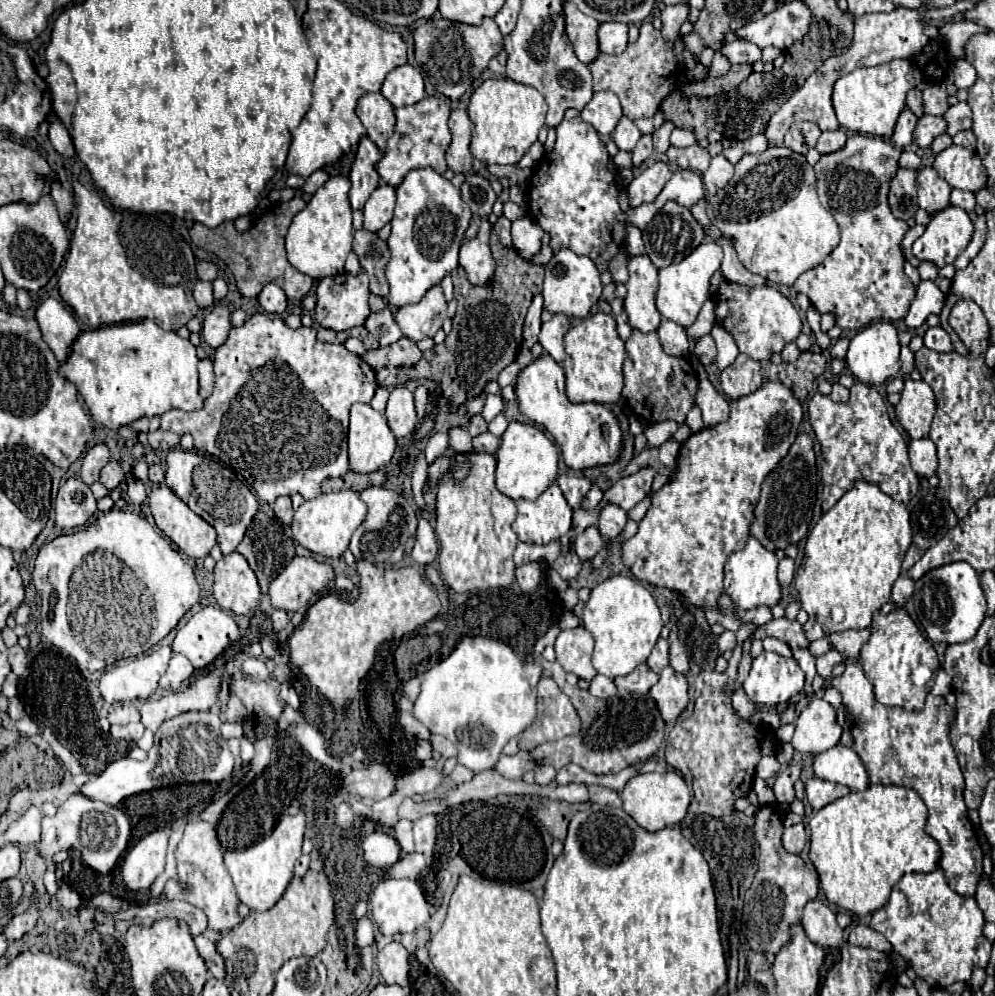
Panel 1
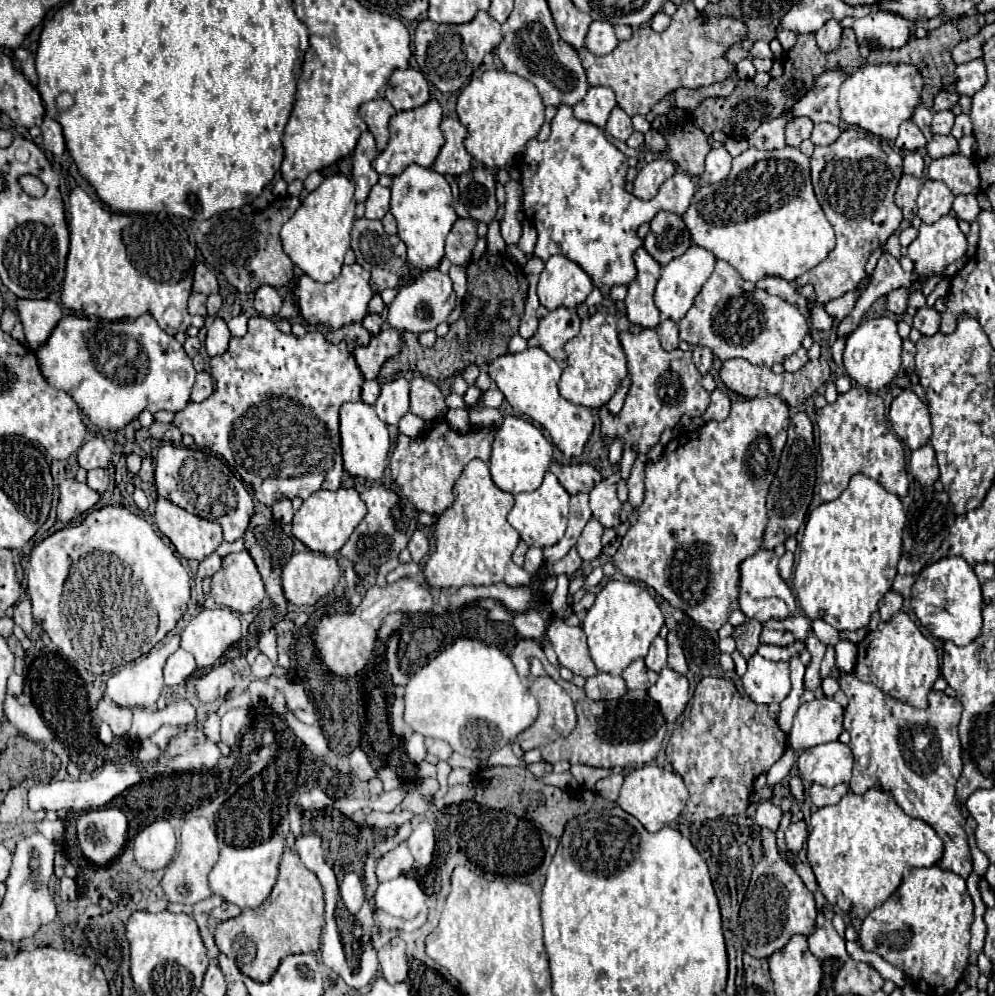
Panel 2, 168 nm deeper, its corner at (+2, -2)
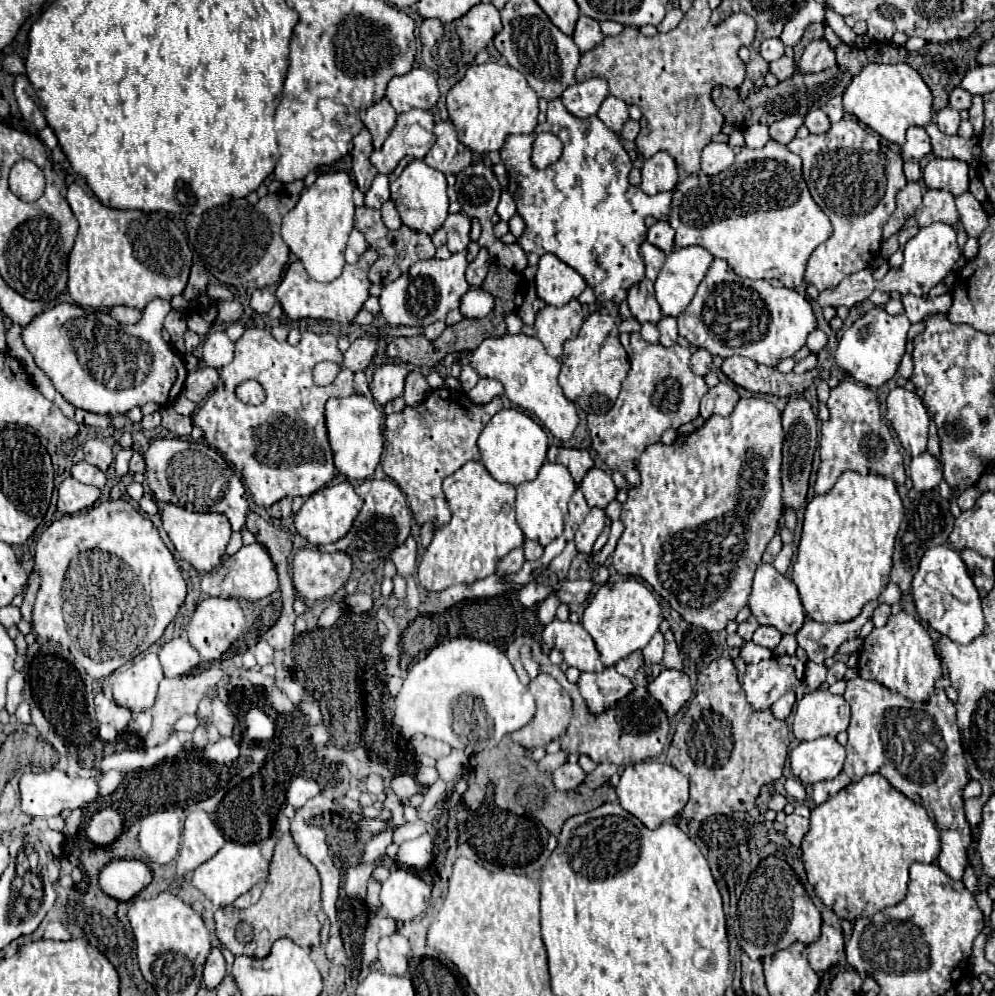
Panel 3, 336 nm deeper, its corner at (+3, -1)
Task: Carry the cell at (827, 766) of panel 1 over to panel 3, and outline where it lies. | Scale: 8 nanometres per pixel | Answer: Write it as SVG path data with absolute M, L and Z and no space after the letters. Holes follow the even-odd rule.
M831 736L799 742L791 754L791 772L803 784L815 784L819 780L831 780L843 770L845 748Z

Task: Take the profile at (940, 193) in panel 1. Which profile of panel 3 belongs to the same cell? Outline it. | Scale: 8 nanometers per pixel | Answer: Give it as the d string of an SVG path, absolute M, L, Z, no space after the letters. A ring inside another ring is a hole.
M927 190L923 196L923 204L915 212L915 220L921 228L931 226L935 222L955 226L959 222L955 196L947 190Z

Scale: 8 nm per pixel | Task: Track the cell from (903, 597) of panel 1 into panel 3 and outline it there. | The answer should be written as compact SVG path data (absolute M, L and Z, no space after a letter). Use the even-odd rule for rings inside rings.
M881 604L881 606L873 612L873 618L871 618L871 620L873 620L875 626L885 626L889 614L891 614L891 606L889 606L889 604Z

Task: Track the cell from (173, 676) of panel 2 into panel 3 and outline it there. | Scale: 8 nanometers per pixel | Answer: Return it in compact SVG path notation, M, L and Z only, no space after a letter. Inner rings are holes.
M177 636L177 638L169 640L161 648L159 660L163 664L163 672L167 678L181 676L201 662L199 652L191 646L191 642L185 636Z

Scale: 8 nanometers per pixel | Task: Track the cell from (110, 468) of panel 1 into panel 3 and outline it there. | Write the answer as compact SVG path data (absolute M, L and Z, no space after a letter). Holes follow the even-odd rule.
M85 460L71 466L71 476L75 480L83 482L83 484L91 484L91 486L97 486L97 488L103 488L105 486L105 474L99 468L87 464Z

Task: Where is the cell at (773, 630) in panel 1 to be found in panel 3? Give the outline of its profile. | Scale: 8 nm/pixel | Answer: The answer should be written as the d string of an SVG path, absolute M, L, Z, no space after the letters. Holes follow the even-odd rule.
M759 626L753 634L753 642L759 644L759 646L765 646L765 648L775 648L779 642L781 642L781 632L771 628L771 626Z

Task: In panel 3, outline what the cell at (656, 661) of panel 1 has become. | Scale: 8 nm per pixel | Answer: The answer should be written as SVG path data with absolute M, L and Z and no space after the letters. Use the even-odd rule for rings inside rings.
M657 632L651 642L641 650L643 652L643 658L645 658L645 664L659 664L661 658L663 658L663 634Z

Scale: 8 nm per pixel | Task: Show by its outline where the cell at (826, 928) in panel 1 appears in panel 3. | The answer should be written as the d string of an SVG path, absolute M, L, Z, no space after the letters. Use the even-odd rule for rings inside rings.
M823 924L821 938L807 946L807 958L815 972L823 972L835 966L843 958L843 934L841 930Z

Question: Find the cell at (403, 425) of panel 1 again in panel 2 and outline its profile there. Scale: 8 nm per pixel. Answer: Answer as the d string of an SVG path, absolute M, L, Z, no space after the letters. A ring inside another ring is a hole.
M404 377L382 385L382 391L378 397L378 417L386 425L398 425L398 421L410 411L408 389L410 389L410 383Z

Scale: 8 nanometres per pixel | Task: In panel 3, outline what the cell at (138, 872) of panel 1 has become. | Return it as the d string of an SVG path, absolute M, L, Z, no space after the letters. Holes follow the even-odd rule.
M163 810L149 814L141 820L139 830L141 850L151 862L169 864L177 852L181 842L181 818L173 810Z

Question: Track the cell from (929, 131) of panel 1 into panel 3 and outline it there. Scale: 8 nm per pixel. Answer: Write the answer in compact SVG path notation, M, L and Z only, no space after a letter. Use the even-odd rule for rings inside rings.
M943 108L943 110L939 110L937 114L935 114L935 124L939 126L939 130L941 132L945 132L945 134L957 134L957 130L959 130L959 124L961 124L961 118L959 118L959 112L957 110L953 110L953 108Z

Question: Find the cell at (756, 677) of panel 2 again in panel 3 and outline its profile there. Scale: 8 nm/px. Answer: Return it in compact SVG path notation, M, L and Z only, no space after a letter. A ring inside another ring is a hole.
M773 656L759 664L747 664L743 690L755 710L767 710L785 692L797 690L803 682L805 664L797 656Z

